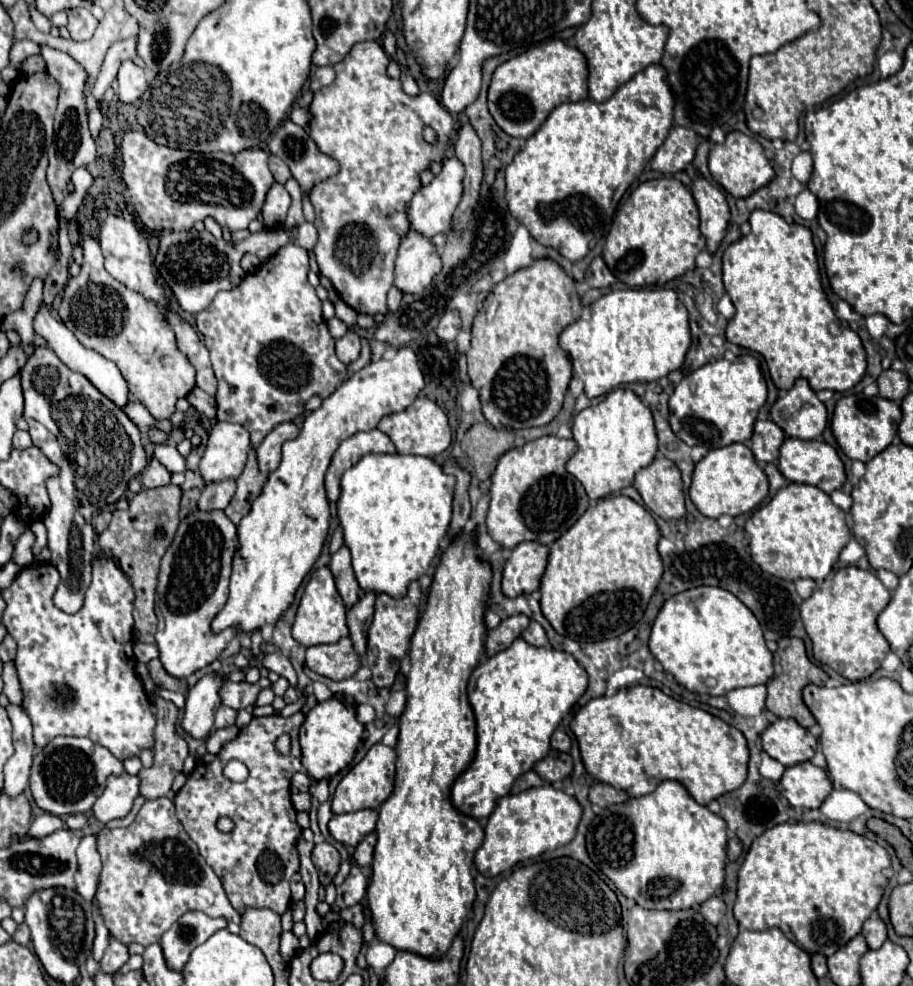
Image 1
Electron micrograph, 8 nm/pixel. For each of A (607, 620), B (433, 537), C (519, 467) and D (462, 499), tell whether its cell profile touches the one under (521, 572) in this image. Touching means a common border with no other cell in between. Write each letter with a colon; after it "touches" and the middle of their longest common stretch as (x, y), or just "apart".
A: touches (545, 569)
B: apart
C: touches (532, 541)
D: apart

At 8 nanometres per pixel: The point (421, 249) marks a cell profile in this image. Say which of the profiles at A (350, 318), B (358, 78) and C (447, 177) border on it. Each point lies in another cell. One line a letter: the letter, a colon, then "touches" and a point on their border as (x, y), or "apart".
A: apart
B: touches (396, 255)
C: touches (421, 232)

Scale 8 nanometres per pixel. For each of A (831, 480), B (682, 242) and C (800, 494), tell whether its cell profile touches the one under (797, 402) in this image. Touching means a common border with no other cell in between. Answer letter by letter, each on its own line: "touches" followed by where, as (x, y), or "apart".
A: touches (802, 439)
B: apart
C: apart

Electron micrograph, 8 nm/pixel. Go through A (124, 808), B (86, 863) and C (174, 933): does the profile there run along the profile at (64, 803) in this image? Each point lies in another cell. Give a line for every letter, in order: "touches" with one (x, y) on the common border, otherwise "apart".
A: touches (103, 790)
B: apart
C: apart

